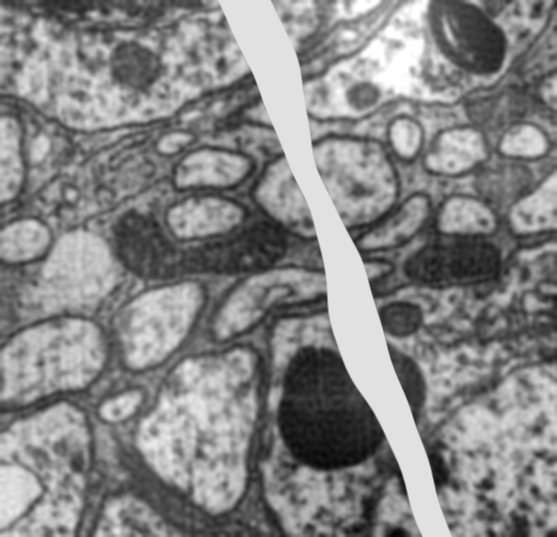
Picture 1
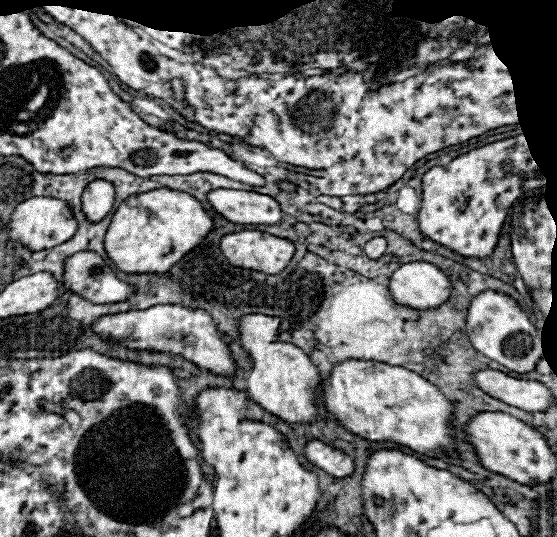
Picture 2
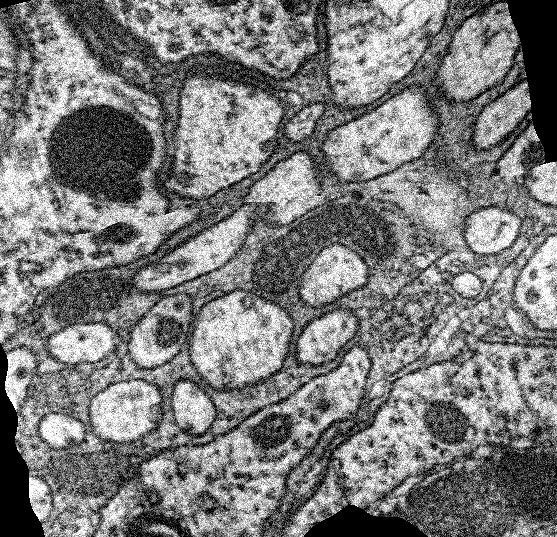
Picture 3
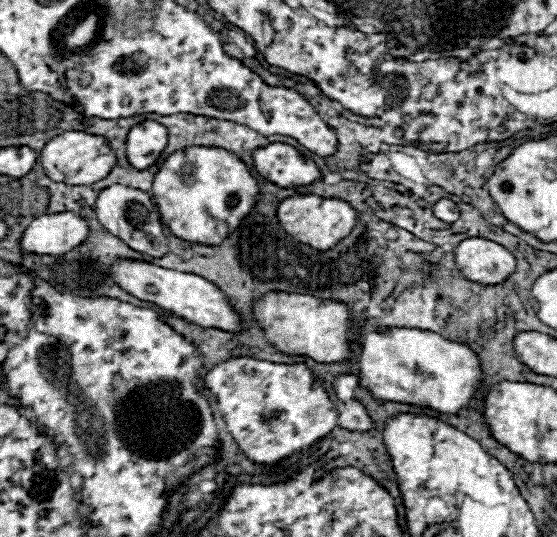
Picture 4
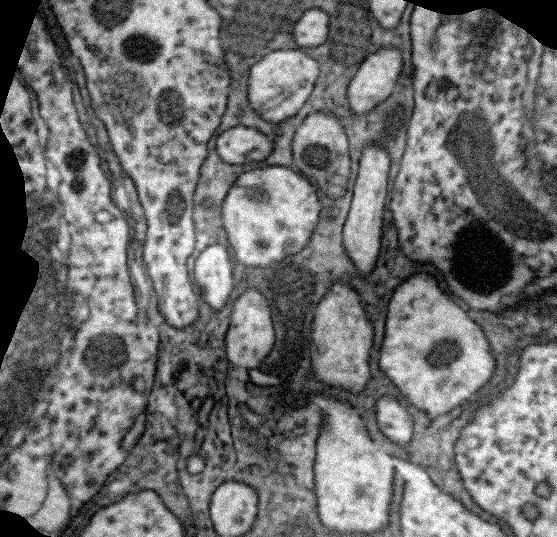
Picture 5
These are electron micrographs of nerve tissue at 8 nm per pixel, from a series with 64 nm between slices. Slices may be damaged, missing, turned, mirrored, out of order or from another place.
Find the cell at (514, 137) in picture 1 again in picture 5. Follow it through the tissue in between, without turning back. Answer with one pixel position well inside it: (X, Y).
(311, 30)

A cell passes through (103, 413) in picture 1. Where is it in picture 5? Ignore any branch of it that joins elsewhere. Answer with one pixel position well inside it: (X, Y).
(395, 420)

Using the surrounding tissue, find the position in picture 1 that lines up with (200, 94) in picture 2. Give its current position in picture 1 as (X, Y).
(289, 17)

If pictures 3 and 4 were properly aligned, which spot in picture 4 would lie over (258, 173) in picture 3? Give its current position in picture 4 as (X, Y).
(301, 361)

